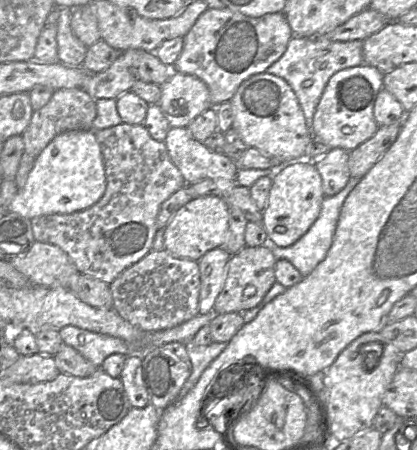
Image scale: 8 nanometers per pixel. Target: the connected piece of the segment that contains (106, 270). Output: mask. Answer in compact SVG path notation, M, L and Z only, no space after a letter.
M121 123L95 131L101 148L106 190L101 199L90 208L70 214L48 214L31 219L35 241L60 247L71 258L81 274L94 277L111 284L125 269L140 261L150 251L157 228L160 207L173 193L186 185L186 182L173 164L164 141L153 139L148 130L140 125Z

